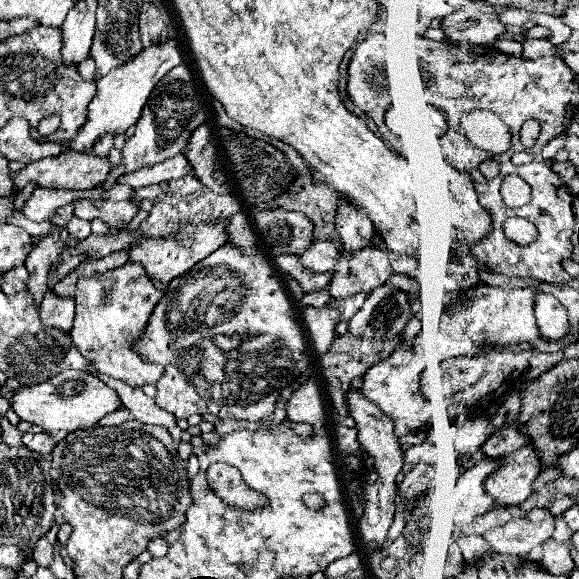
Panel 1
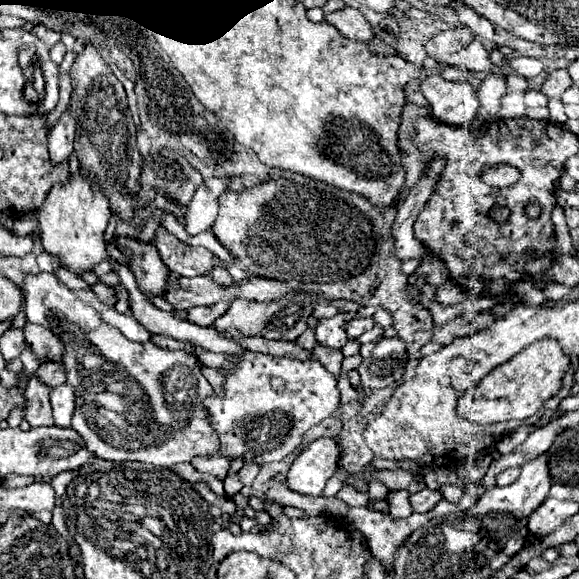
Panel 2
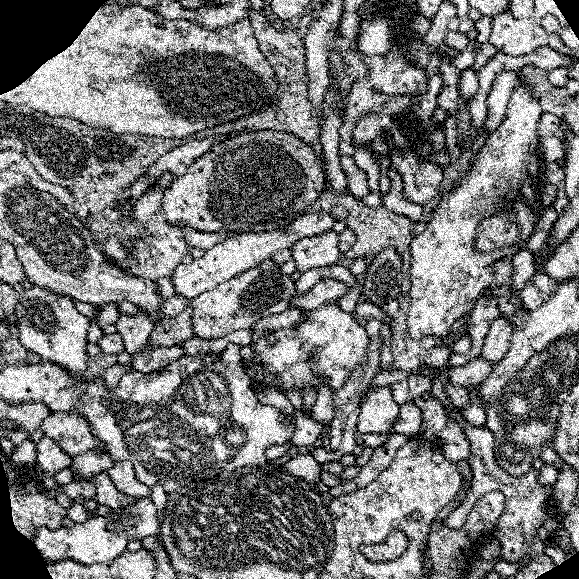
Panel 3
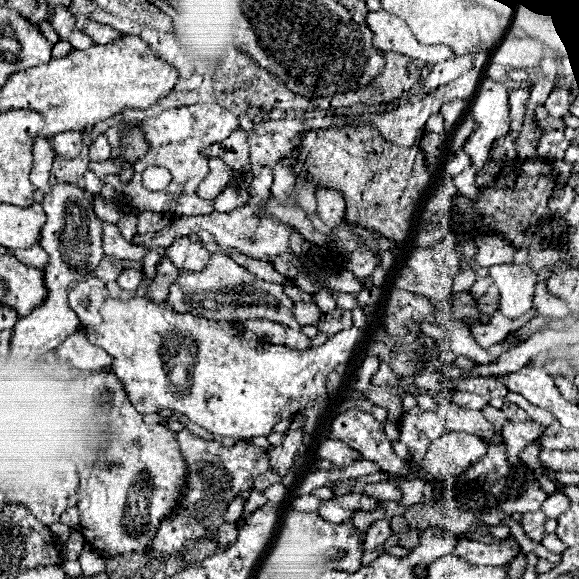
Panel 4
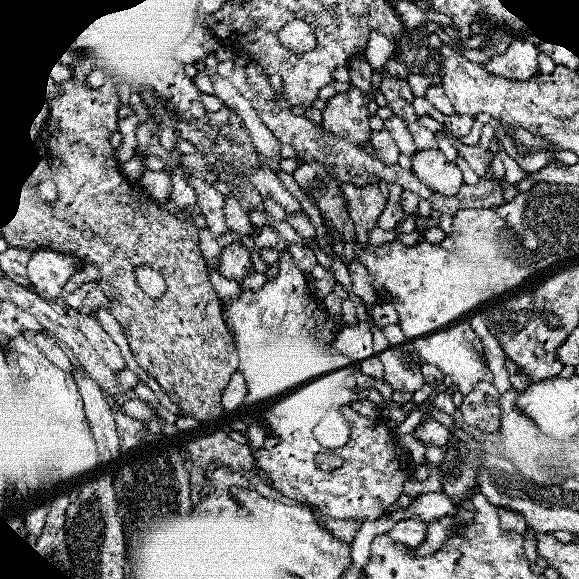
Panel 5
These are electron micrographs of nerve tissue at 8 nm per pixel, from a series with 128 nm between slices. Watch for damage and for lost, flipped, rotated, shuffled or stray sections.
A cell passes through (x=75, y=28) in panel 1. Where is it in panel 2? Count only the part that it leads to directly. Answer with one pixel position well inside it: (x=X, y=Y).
(x=61, y=139)

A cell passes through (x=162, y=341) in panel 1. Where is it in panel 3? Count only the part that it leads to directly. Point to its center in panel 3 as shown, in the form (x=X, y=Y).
(x=329, y=342)

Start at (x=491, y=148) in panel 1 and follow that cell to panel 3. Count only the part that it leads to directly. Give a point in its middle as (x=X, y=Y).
(x=376, y=36)

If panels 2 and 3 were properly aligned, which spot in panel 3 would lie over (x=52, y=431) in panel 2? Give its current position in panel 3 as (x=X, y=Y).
(x=124, y=496)

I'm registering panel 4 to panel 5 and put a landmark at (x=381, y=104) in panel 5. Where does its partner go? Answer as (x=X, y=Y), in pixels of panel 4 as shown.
(x=348, y=457)

